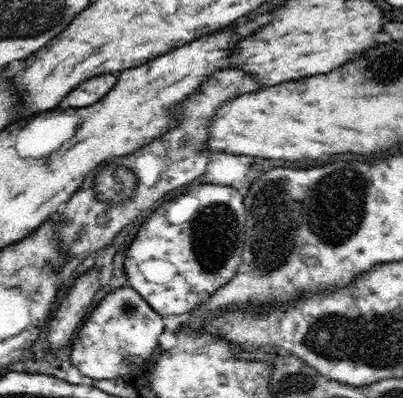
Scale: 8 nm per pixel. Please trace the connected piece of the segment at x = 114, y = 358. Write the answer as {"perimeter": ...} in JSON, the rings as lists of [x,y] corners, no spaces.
{"perimeter":[[[132,286],[118,288],[106,294],[106,298],[92,310],[90,318],[80,328],[72,342],[72,364],[78,366],[84,376],[96,380],[112,380],[132,374],[152,356],[164,328],[162,316],[156,314]]]}

